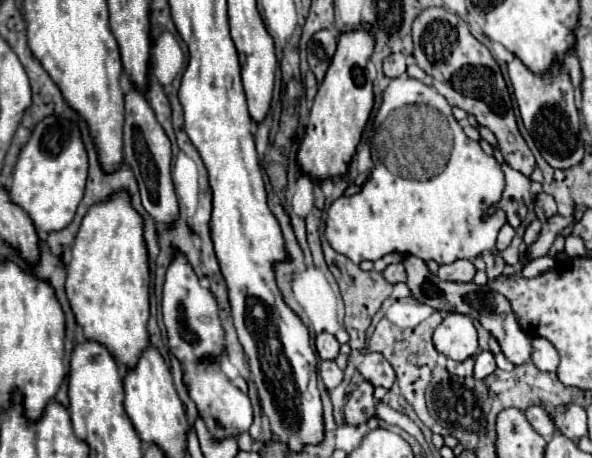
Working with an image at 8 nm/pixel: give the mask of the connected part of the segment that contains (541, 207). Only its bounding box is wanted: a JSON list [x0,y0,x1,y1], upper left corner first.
[535,192,557,222]

